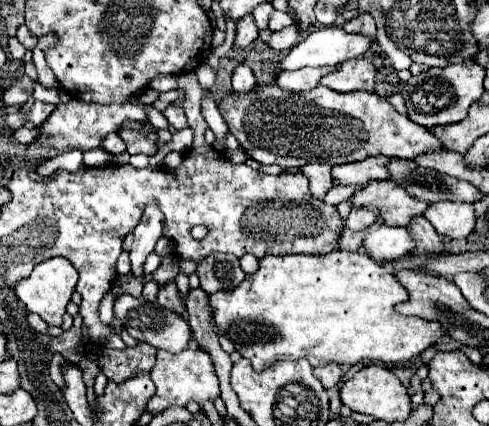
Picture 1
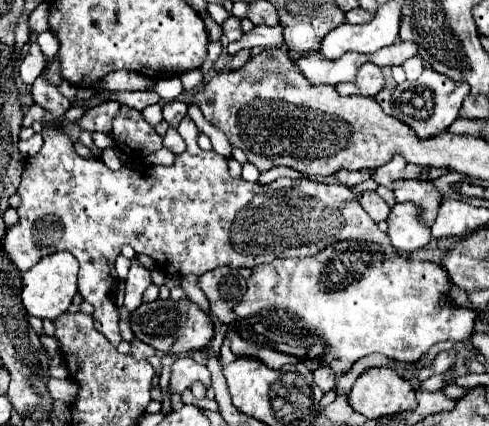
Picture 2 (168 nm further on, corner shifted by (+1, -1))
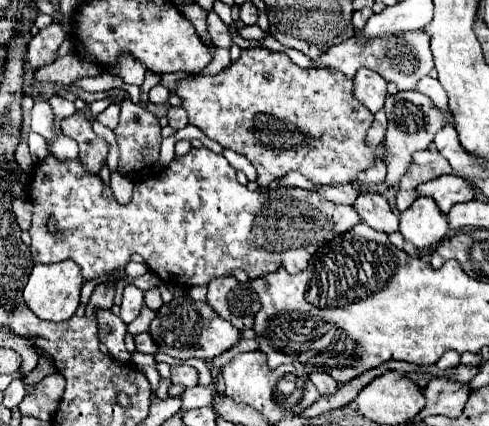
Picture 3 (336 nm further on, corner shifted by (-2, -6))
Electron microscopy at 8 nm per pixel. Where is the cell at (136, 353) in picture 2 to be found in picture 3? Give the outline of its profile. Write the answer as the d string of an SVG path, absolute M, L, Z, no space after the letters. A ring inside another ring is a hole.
M140 333L140 335L136 335L134 339L136 339L136 351L140 351L140 353L150 353L150 355L154 355L154 353L158 351L158 347L154 345L154 341L150 339L148 333Z

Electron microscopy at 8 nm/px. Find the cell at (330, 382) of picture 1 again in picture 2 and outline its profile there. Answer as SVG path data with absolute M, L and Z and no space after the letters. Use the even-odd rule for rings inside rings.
M327 366L313 370L313 378L315 378L315 384L323 390L323 394L327 394L329 390L335 388L335 372Z

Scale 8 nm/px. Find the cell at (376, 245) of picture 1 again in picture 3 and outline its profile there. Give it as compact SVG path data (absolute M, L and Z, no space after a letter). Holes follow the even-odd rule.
M418 197L406 211L402 211L400 233L404 241L418 249L436 247L448 233L446 215L440 213L434 199Z

